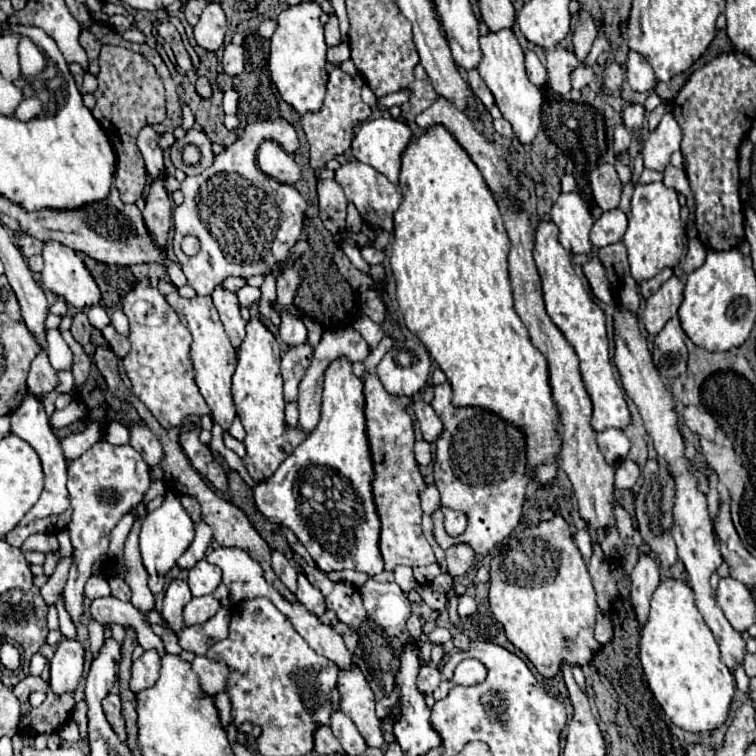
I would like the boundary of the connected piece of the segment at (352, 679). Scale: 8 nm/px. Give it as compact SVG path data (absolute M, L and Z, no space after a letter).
M356 665L340 669L336 689L340 693L342 713L354 721L356 729L370 747L382 747L384 735L380 731L380 719L374 715L374 693L362 671Z

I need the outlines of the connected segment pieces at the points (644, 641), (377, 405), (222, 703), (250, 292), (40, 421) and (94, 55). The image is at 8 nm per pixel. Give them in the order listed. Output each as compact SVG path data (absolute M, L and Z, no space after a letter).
M664 579L652 593L650 613L648 613L644 627L640 629L638 657L640 657L650 691L654 693L656 701L662 705L664 713L670 717L674 725L686 731L698 733L698 731L712 731L726 721L736 683L734 683L730 669L722 663L718 643L694 603L694 591L682 579Z
M384 337L376 349L364 361L366 377L364 381L364 397L366 397L366 435L370 441L370 453L374 461L374 479L372 479L372 495L374 505L382 521L380 531L380 551L384 557L386 571L394 571L396 565L422 567L434 561L434 551L422 533L422 507L420 493L426 489L424 475L420 473L418 461L414 459L414 427L412 417L406 411L410 403L408 397L390 395L376 377L376 365L392 347L392 337Z
M218 693L214 699L216 699L216 707L218 707L218 711L220 711L222 725L224 725L224 727L230 725L230 723L232 723L232 717L230 717L230 709L232 709L232 705L230 705L230 697L228 697L226 693Z
M246 285L246 287L242 287L240 291L236 291L236 295L238 295L238 301L242 303L242 305L252 305L252 303L256 303L256 301L260 301L260 289L258 287L250 287L250 285Z
M28 395L22 405L10 415L12 419L12 431L22 437L24 441L28 441L34 451L38 453L40 461L42 461L42 467L44 467L44 479L46 479L46 485L44 485L44 493L40 497L40 501L30 509L30 513L20 521L20 525L16 525L16 529L12 529L12 533L6 535L6 541L12 545L12 547L20 547L24 543L24 539L32 533L56 533L58 529L64 527L66 523L66 511L68 511L68 517L70 517L70 497L68 497L68 489L66 489L66 459L64 459L64 453L62 453L62 447L60 447L60 441L56 439L56 435L52 433L50 429L50 423L48 423L48 415L44 411L44 405Z
M82 31L80 33L80 45L86 49L88 53L88 61L90 61L90 73L92 75L98 75L98 53L100 53L100 47L102 43L90 33L90 31Z

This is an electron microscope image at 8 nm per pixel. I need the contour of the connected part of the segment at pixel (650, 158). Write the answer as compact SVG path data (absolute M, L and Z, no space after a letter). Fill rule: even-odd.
M666 113L656 131L652 131L648 141L644 143L644 167L662 171L670 163L670 155L680 149L680 141L682 129L678 127L672 113Z

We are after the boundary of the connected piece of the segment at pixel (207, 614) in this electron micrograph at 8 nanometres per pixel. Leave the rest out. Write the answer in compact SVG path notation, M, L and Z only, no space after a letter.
M208 595L208 597L192 597L186 607L184 607L184 621L186 625L198 625L208 621L210 617L216 615L220 603Z

